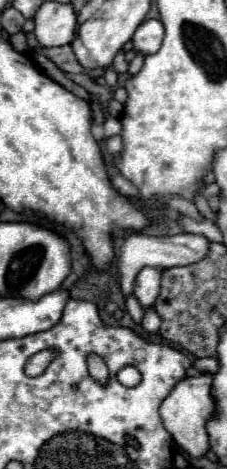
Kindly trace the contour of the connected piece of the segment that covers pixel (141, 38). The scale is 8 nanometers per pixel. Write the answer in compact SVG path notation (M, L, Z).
M146 19L134 33L134 51L142 55L152 55L160 49L164 39L164 25L158 19Z

